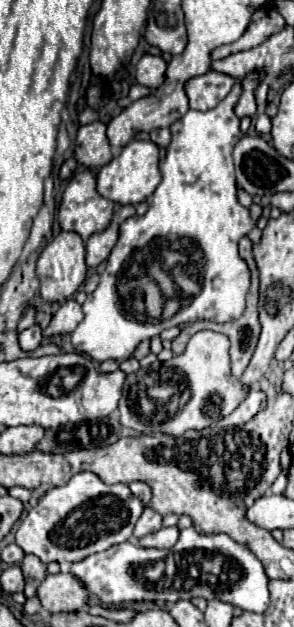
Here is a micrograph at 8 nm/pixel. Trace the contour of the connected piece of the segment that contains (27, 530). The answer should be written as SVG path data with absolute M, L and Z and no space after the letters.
M80 472L64 486L48 490L40 502L22 518L16 530L16 544L38 556L42 562L72 564L94 552L132 538L134 524L142 514L142 504L136 496L126 498L124 484L104 484L94 472Z

